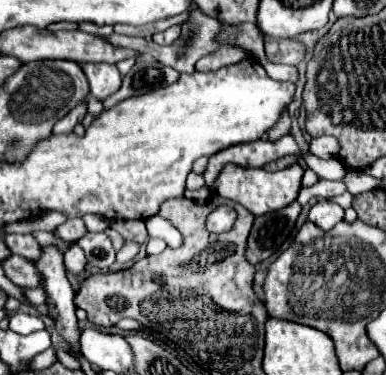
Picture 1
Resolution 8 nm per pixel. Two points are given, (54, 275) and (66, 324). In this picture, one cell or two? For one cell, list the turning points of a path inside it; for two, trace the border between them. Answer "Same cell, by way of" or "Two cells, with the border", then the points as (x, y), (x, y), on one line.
Same cell, by way of (60, 300)

